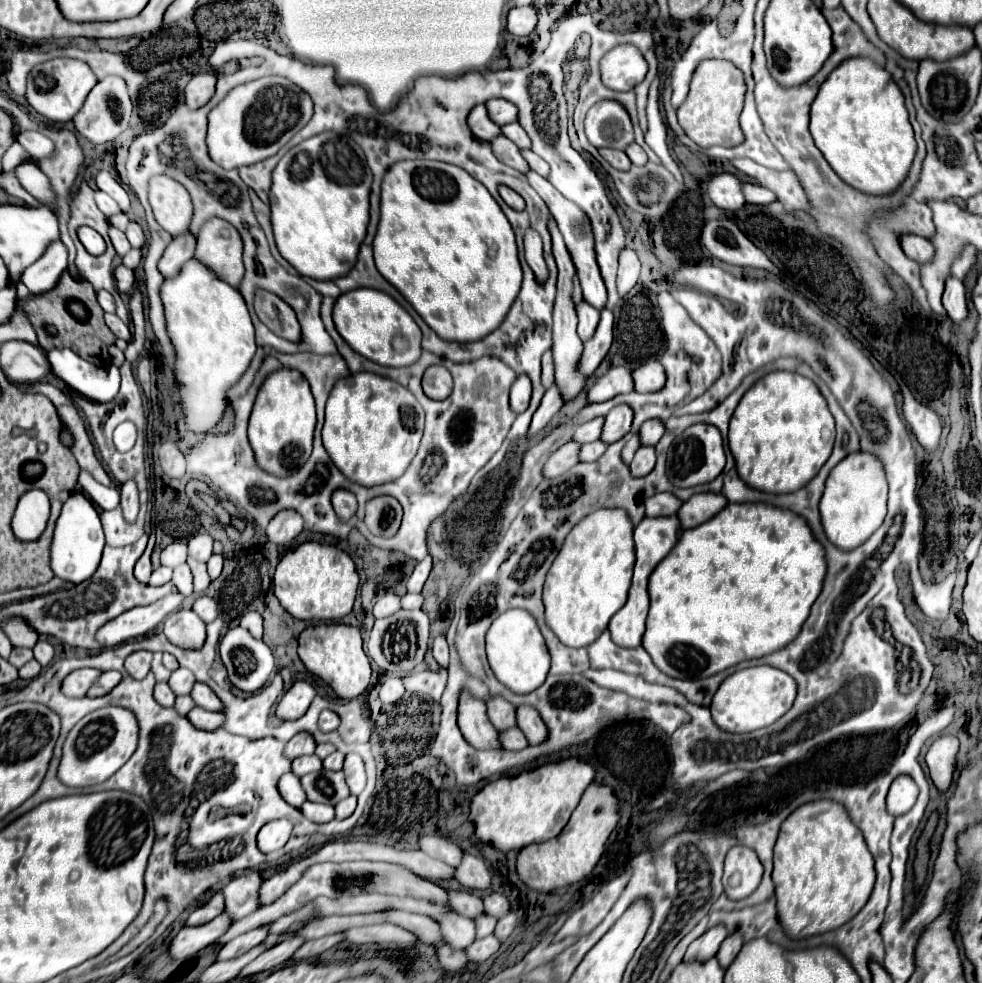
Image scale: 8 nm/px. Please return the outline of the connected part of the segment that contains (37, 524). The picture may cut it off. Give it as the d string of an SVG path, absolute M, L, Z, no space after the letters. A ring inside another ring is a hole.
M40 489L26 491L16 505L12 517L12 531L20 541L36 541L46 529L50 517L50 501L48 495Z

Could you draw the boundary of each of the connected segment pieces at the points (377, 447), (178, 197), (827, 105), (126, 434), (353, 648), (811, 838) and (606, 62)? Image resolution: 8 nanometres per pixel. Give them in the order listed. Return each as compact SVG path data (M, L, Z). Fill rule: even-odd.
M352 373L334 383L326 401L322 442L334 465L360 485L382 485L400 477L416 455L424 429L424 411L400 383L376 373Z
M154 175L150 179L150 205L156 221L172 235L184 233L192 219L190 193L182 183L168 175Z
M868 57L844 59L826 77L810 107L810 133L832 169L854 189L872 195L894 191L916 155L904 95L892 75Z
M130 421L120 423L114 429L114 443L120 443L122 445L122 451L132 449L132 445L136 443L136 427Z
M344 623L310 625L298 637L298 655L308 671L324 679L342 699L358 697L370 683L370 661L362 649L362 635L358 627Z
M832 799L810 801L794 809L784 823L774 845L774 873L778 917L790 937L810 937L832 931L850 921L866 905L874 887L874 859L866 847L862 831L852 823L846 807Z
M624 43L602 57L600 71L604 85L616 91L630 91L646 77L648 63L638 47Z

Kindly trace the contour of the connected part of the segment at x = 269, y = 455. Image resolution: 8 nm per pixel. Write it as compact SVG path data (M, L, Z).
M280 367L272 371L258 389L254 409L248 421L248 441L256 455L258 465L278 477L286 477L312 453L312 433L316 425L316 409L314 397L310 393L310 385L306 377L288 367Z

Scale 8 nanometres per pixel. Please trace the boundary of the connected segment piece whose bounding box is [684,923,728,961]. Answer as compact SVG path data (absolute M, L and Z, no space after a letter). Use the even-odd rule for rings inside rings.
M722 923L710 927L706 933L702 933L698 939L694 939L690 943L690 947L684 955L684 961L706 961L706 959L710 959L712 955L718 953L718 947L726 937L728 937L728 931Z

